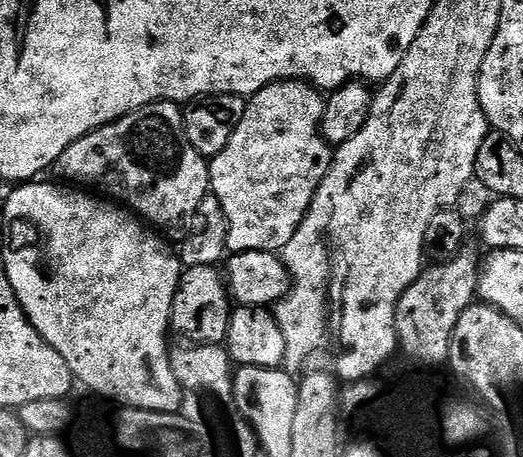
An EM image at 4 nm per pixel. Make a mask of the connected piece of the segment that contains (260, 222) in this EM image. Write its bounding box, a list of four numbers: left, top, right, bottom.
[210,79,333,253]

